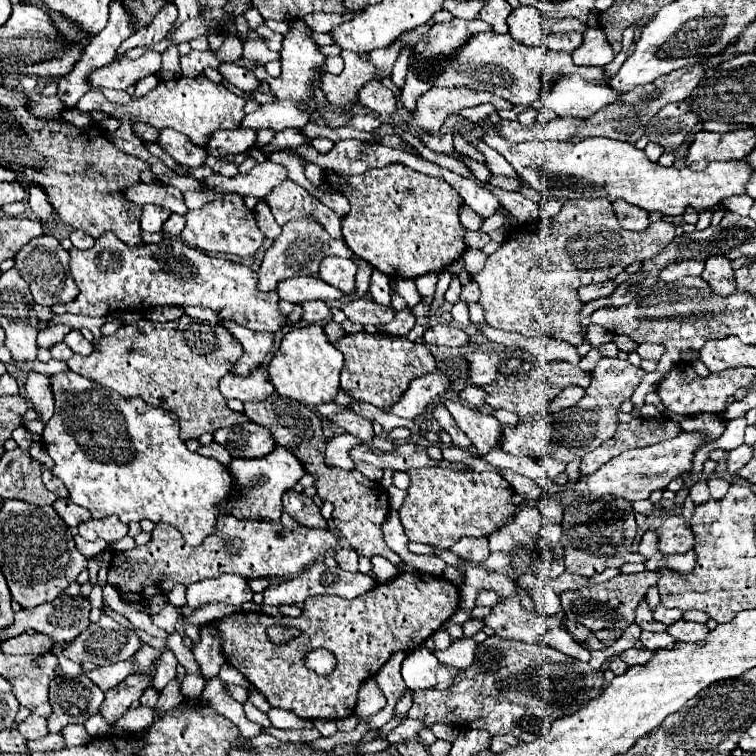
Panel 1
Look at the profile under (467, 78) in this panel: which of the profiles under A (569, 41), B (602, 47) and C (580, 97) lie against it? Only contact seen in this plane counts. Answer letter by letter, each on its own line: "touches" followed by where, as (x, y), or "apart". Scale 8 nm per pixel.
A: touches (555, 51)
B: touches (584, 65)
C: touches (568, 75)

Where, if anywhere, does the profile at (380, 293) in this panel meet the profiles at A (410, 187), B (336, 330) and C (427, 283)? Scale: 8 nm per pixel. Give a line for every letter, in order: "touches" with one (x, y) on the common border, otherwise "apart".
A: touches (382, 272)
B: apart
C: apart

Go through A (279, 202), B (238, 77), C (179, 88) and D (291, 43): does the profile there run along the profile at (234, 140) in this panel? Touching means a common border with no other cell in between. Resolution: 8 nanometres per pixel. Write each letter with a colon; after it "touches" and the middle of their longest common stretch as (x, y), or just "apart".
A: apart
B: apart
C: touches (218, 131)
D: touches (249, 127)

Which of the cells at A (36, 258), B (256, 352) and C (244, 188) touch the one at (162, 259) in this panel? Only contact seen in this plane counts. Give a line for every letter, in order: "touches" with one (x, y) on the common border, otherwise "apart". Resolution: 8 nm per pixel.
A: touches (73, 280)
B: touches (246, 326)
C: apart

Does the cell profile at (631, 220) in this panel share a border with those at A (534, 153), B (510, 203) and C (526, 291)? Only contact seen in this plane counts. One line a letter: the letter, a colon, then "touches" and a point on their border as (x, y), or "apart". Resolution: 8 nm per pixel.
A: touches (632, 204)
B: apart
C: touches (621, 225)

